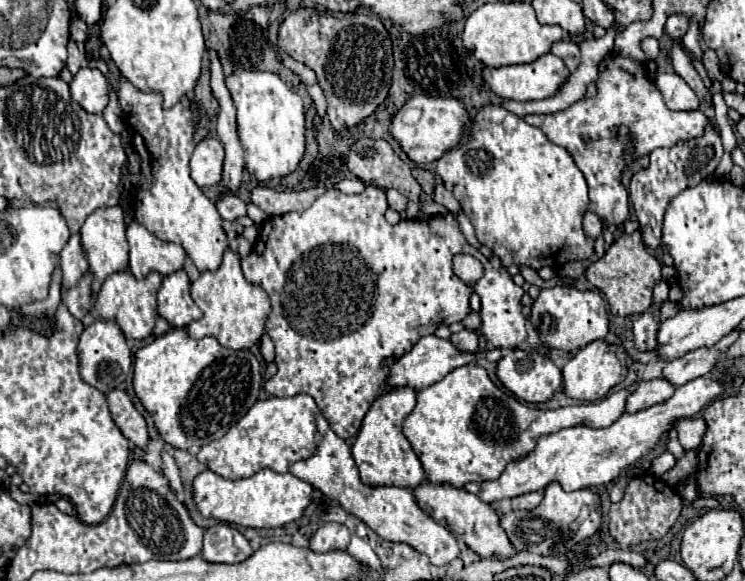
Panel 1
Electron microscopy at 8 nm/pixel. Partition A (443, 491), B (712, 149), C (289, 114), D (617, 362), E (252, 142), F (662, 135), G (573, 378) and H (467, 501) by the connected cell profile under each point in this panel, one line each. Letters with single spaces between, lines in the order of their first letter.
A H
B
C E
D G
F

